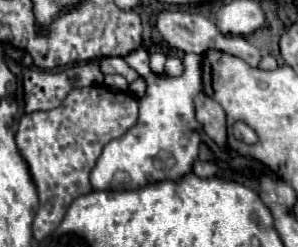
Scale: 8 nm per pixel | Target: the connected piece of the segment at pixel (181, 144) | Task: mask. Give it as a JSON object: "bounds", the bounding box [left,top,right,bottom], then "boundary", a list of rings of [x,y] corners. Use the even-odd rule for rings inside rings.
{"bounds":[91,47,201,189],"boundary":[[[141,47],[125,57],[125,63],[145,77],[147,91],[139,99],[139,119],[123,137],[107,143],[97,165],[91,171],[93,189],[137,189],[141,185],[179,179],[191,171],[199,155],[201,125],[195,119],[193,97],[201,91],[201,55],[185,55],[185,71],[179,77],[159,77],[149,69],[149,55]],[[123,171],[129,175],[127,183],[113,183],[113,175]]]}

